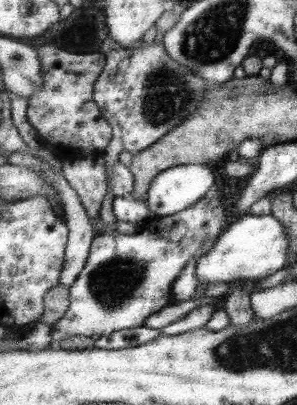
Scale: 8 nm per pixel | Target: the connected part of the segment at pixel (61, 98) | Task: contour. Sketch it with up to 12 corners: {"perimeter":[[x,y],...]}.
{"perimeter":[[42,45],[26,121],[62,160],[101,153],[98,53]]}

